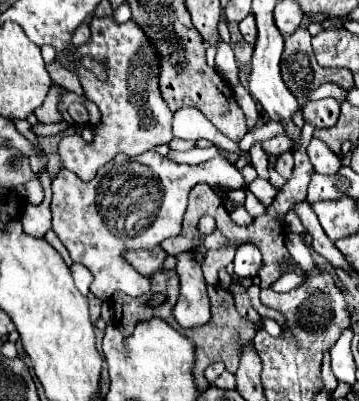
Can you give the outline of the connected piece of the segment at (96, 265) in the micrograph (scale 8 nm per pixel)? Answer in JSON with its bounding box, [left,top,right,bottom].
[52,150,244,300]

